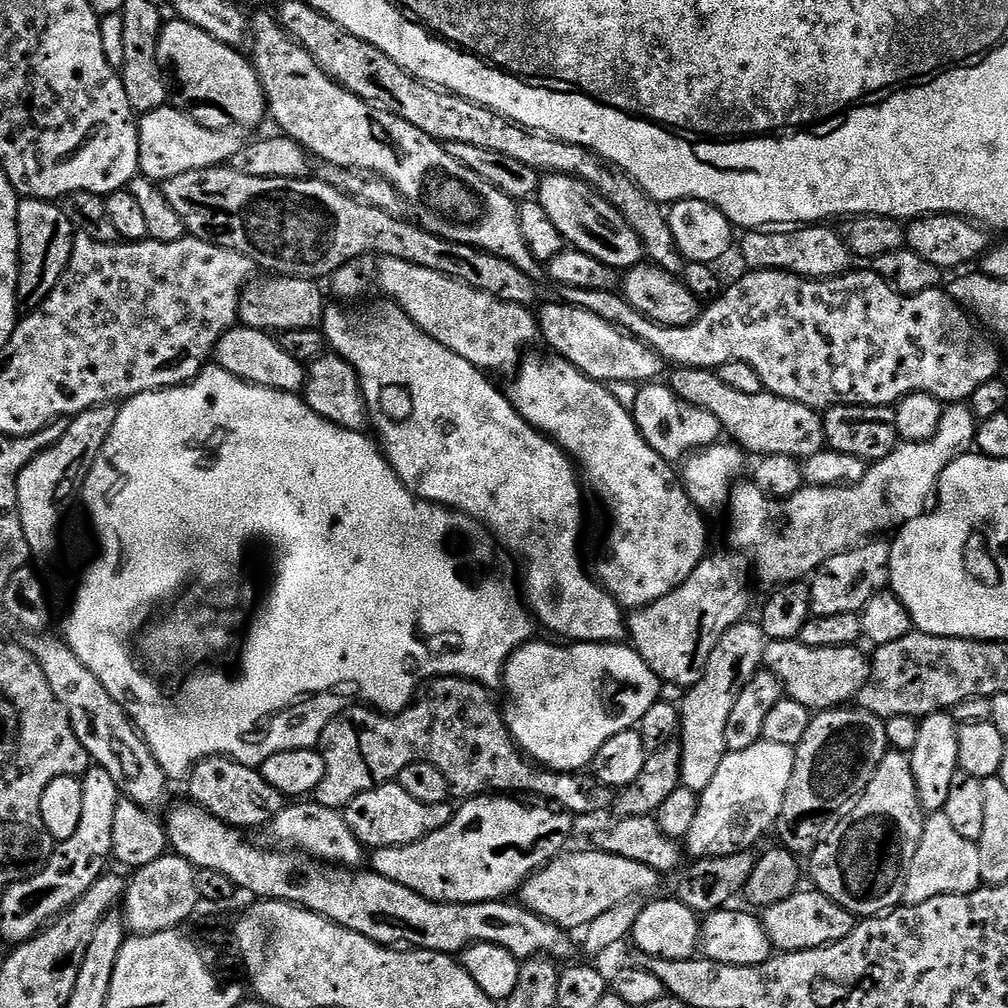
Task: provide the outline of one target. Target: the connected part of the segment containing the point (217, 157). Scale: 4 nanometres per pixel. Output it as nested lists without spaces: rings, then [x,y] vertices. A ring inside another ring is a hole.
[[[165,106],[153,112],[143,113],[139,117],[140,133],[138,134],[139,175],[147,180],[163,182],[178,178],[190,170],[218,168],[227,165],[238,154],[242,143],[241,137],[231,136],[231,131],[219,132],[199,124],[179,107]]]

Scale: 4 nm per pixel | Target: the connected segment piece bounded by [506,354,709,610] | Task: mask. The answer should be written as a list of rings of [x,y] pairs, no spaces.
[[[548,354],[548,357],[525,355],[512,378],[506,395],[514,410],[518,410],[529,426],[549,436],[568,453],[578,465],[587,487],[592,487],[604,499],[604,508],[612,525],[608,528],[608,541],[595,572],[602,587],[616,597],[621,608],[635,610],[658,602],[658,598],[666,598],[670,590],[682,586],[709,551],[705,517],[686,494],[677,469],[675,472],[669,461],[650,450],[634,422],[629,405],[618,402],[609,385],[582,374],[582,370],[555,354]]]

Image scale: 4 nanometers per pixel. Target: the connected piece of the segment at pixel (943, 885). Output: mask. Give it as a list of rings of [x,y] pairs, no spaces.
[[[943,811],[931,813],[924,821],[922,842],[918,842],[914,862],[910,862],[910,870],[906,874],[906,886],[902,890],[903,903],[911,906],[930,902],[930,898],[957,896],[976,891],[982,884],[979,849],[977,841],[962,838],[962,834],[955,832],[954,825],[947,820]]]

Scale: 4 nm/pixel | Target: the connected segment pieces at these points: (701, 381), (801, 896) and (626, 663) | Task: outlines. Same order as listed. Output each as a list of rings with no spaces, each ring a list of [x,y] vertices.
[[[677,367],[676,372],[670,379],[670,387],[678,398],[690,402],[690,406],[698,406],[702,410],[710,410],[714,418],[718,418],[721,429],[728,432],[733,441],[744,449],[745,453],[752,452],[756,458],[770,455],[790,455],[796,461],[803,462],[808,460],[814,454],[825,451],[824,442],[824,418],[817,409],[806,406],[802,402],[787,400],[781,396],[776,396],[772,392],[760,392],[756,396],[750,394],[741,394],[739,390],[734,390],[728,386],[720,377],[719,371],[710,368],[682,368]]]
[[[798,890],[786,898],[786,902],[774,902],[774,906],[763,909],[764,929],[777,953],[824,948],[827,944],[846,938],[857,926],[857,917],[838,906],[838,902],[826,894],[815,890],[804,891]]]
[[[533,638],[508,659],[502,681],[502,688],[508,691],[508,701],[503,701],[502,711],[512,741],[527,759],[556,772],[579,773],[591,765],[594,754],[598,754],[614,734],[622,734],[639,725],[642,714],[661,699],[662,682],[627,643],[556,643],[560,644]]]

